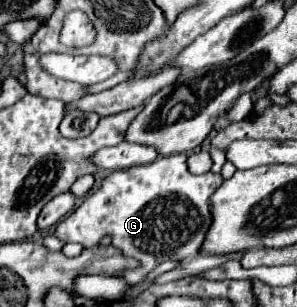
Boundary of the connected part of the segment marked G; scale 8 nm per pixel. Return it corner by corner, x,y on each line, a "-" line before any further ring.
173,154
173,156
159,156
151,164
141,164
125,170
111,172
99,190
89,194
83,204
73,210
67,218
57,224
55,236
63,242
79,242
81,246
95,246
101,238
111,236
113,246
117,246
125,256
141,260
141,266
135,270
125,270
121,274
129,284
137,284
151,272
157,264
165,260
183,260
189,256
199,254
199,248
205,240
205,232
211,226
211,210
209,210
209,196
215,188
223,182
221,174
201,174
195,176
187,170
187,154

